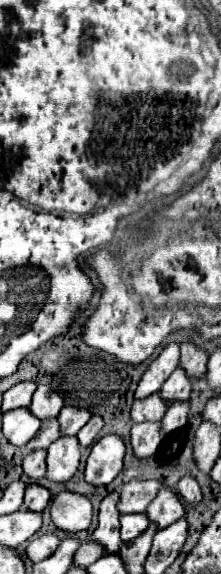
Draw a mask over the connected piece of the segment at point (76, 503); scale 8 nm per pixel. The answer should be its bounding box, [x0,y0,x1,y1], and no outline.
[50,492,92,534]

